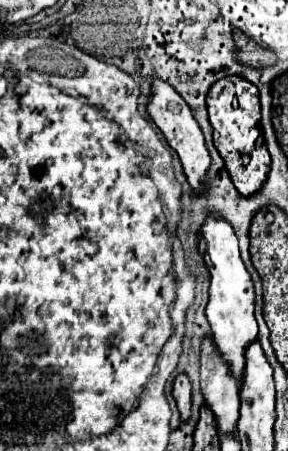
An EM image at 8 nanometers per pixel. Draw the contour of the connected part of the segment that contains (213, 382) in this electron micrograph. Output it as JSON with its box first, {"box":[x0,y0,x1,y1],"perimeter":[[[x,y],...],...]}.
{"box":[200,339,240,435],"perimeter":[[[204,339],[202,345],[202,367],[200,367],[200,387],[206,407],[216,417],[216,427],[220,435],[234,435],[238,409],[240,409],[240,385],[230,375],[230,369],[218,355],[212,339]]]}

